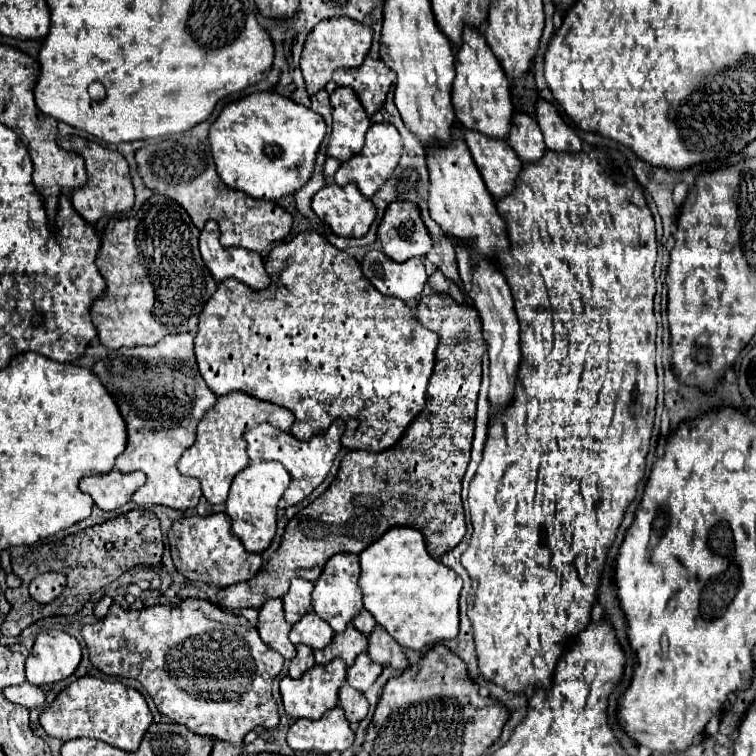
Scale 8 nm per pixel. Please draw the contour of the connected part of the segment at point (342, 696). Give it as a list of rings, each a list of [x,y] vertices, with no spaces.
[[[345,684],[339,690],[339,706],[345,710],[345,716],[351,724],[361,722],[369,710],[369,702],[365,700],[365,696],[361,692],[353,690],[349,684]]]

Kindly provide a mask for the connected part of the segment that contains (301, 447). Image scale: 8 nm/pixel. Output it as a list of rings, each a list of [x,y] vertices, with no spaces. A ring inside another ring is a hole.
[[[335,420],[323,434],[315,434],[315,438],[301,442],[297,438],[293,438],[289,432],[283,432],[271,424],[259,424],[255,428],[251,428],[249,432],[243,434],[243,438],[247,440],[247,452],[251,462],[261,462],[261,460],[277,460],[285,466],[285,470],[291,476],[291,486],[285,490],[283,500],[293,506],[297,502],[301,502],[303,498],[307,498],[329,474],[333,458],[337,456],[339,448],[341,448],[341,434],[345,430],[345,422],[343,420]]]

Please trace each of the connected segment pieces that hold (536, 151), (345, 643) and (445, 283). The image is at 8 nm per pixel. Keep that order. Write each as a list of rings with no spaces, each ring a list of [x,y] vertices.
[[[515,112],[509,144],[523,162],[537,162],[547,150],[537,120],[531,116],[523,116],[521,112]]]
[[[349,624],[345,632],[333,636],[329,646],[315,650],[315,662],[329,664],[333,658],[343,658],[345,664],[351,666],[355,662],[355,656],[363,654],[365,650],[367,650],[367,636]]]
[[[435,270],[435,272],[429,276],[429,286],[431,286],[433,290],[437,290],[437,292],[449,292],[451,280],[447,280],[447,278],[443,276],[443,272]]]

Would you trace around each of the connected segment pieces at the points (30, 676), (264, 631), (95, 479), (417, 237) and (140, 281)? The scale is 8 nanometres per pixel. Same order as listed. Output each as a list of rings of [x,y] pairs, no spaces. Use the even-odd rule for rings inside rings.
[[[61,630],[41,632],[27,656],[27,680],[37,686],[59,682],[71,676],[79,662],[81,644],[75,636]]]
[[[279,598],[267,600],[263,608],[259,610],[259,624],[257,630],[261,634],[261,640],[279,652],[283,658],[291,660],[295,656],[295,646],[289,640],[291,626],[283,618],[283,604]]]
[[[109,470],[105,474],[93,474],[79,482],[79,488],[91,494],[93,502],[101,510],[117,510],[131,500],[135,490],[145,484],[143,472],[123,474],[119,470]]]
[[[397,200],[387,206],[377,238],[381,242],[381,250],[395,262],[425,256],[431,250],[431,238],[421,220],[419,208],[409,200]]]
[[[153,194],[135,216],[109,220],[97,252],[97,268],[105,278],[105,292],[95,298],[91,306],[91,318],[103,346],[109,350],[119,350],[123,346],[151,346],[163,336],[197,330],[199,314],[217,288],[211,272],[201,260],[197,238],[199,230],[189,214],[177,202],[161,194]]]

